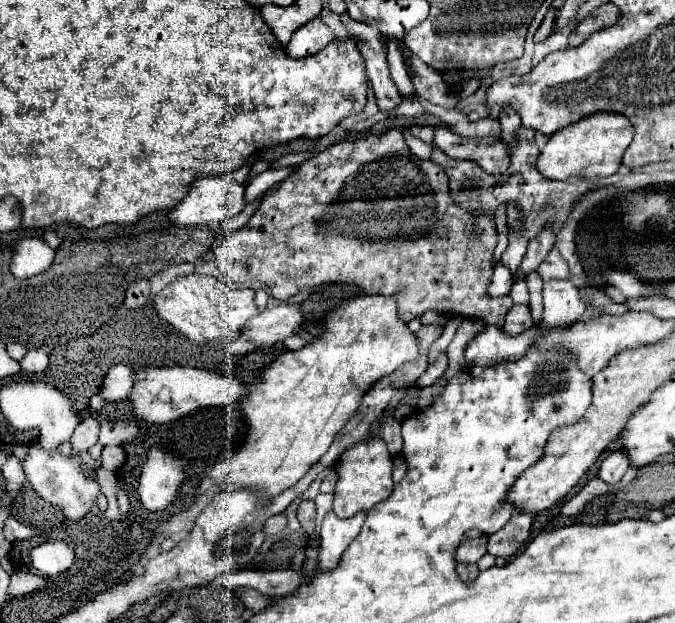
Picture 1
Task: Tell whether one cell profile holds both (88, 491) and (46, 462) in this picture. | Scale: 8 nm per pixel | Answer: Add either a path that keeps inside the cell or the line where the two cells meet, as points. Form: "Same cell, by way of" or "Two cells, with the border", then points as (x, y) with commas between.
Same cell, by way of (69, 470)

